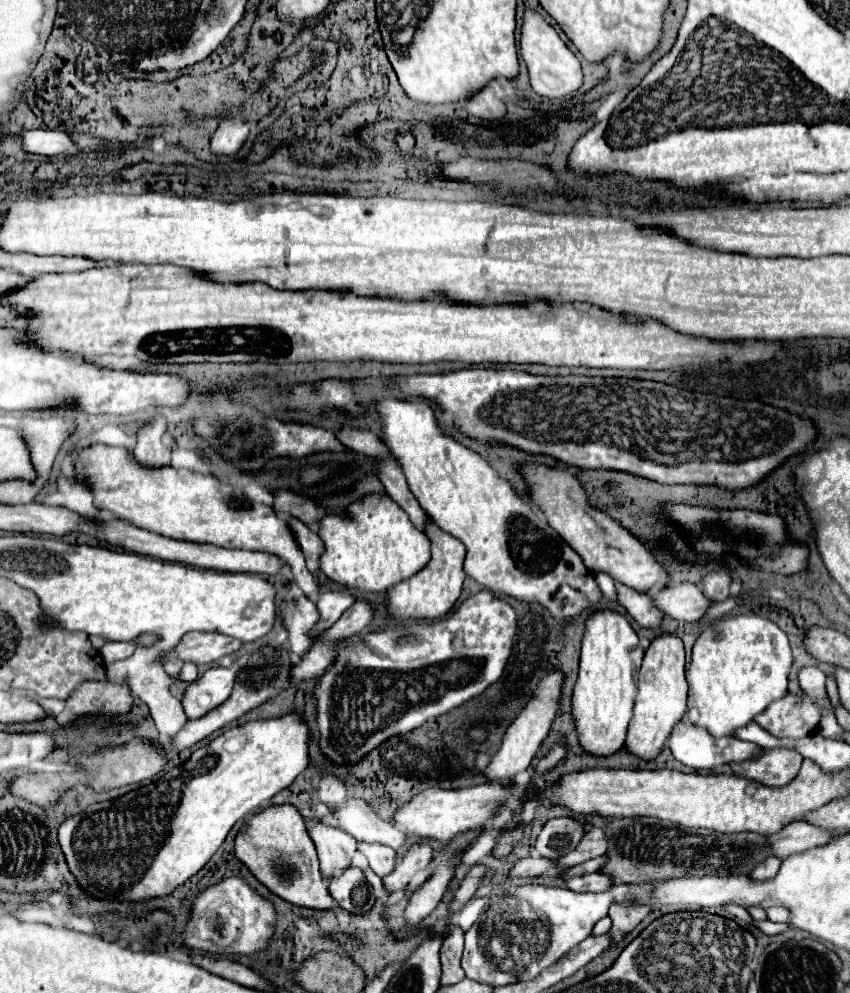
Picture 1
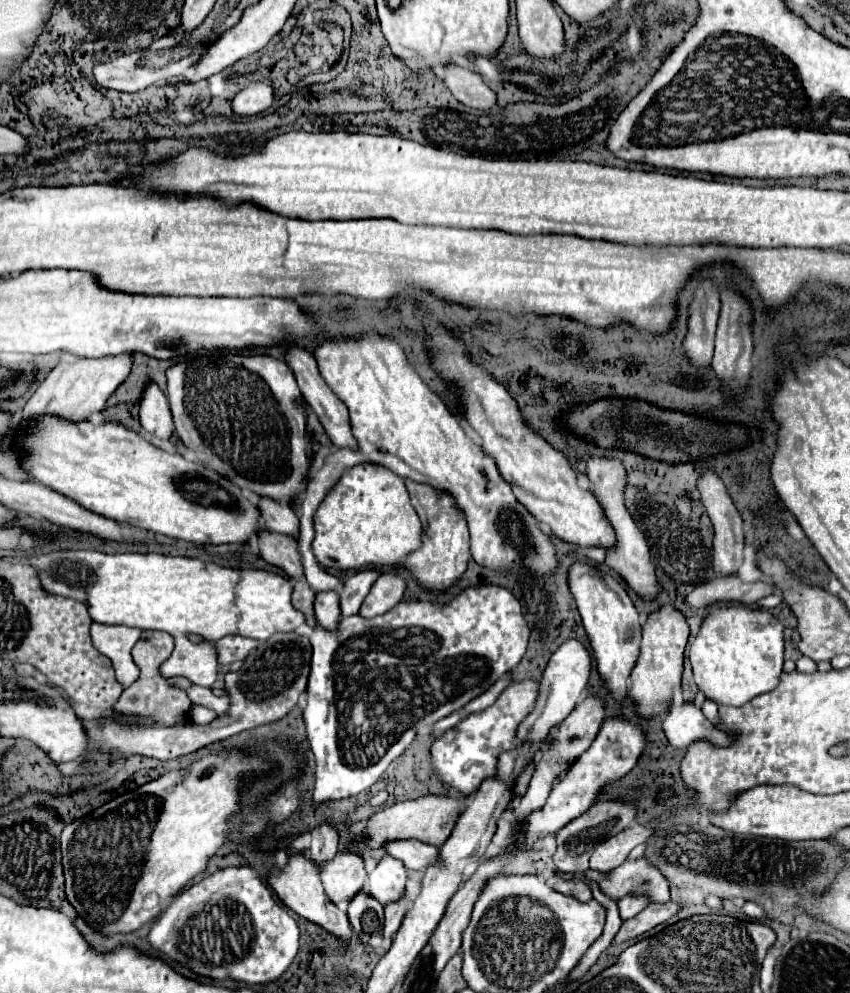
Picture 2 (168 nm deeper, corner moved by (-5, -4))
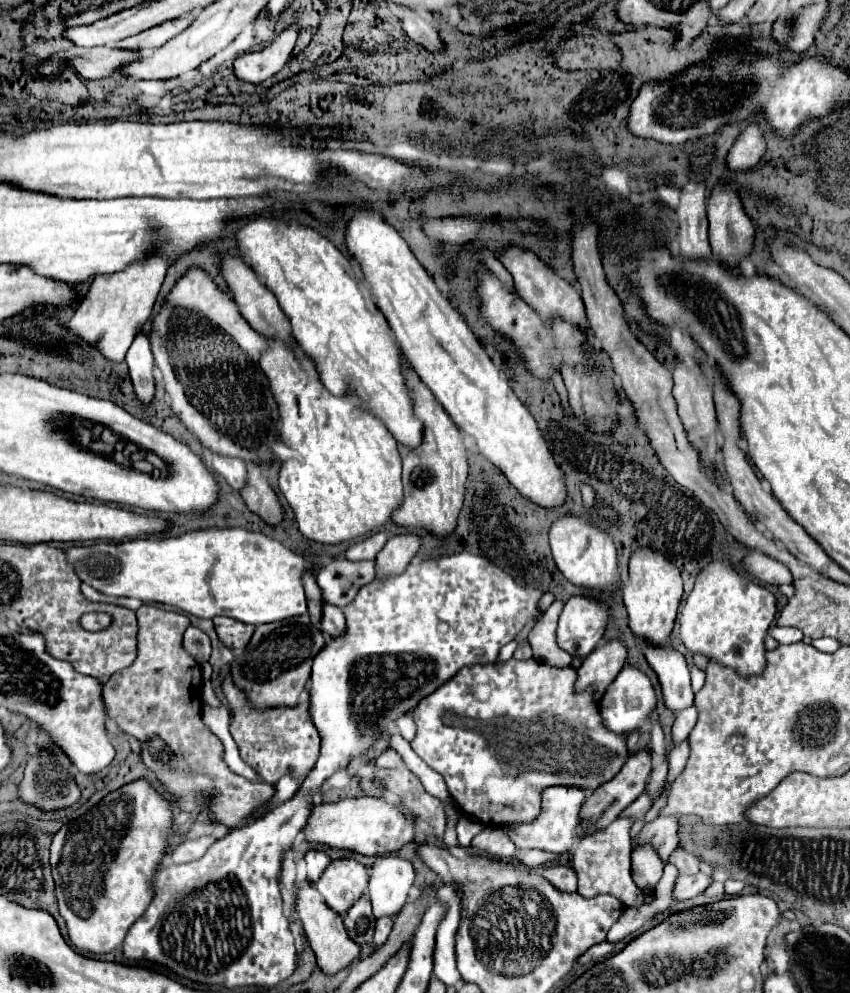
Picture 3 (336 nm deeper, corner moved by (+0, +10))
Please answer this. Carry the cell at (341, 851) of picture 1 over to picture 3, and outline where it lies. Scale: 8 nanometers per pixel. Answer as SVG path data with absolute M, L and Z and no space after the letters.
M352 858L336 860L324 870L320 882L316 884L324 902L344 916L358 898L368 892L368 870Z

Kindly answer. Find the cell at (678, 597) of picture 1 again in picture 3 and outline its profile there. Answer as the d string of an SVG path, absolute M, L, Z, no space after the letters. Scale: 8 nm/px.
M750 552L744 558L744 566L748 570L748 574L752 578L758 578L766 584L778 586L778 584L792 584L792 574L788 570L788 566L780 560L770 558L768 554L760 554L760 552Z

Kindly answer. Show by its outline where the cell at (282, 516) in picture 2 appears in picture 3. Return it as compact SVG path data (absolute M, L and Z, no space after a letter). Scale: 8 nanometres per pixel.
M216 452L210 454L210 462L216 474L220 474L234 490L240 490L240 486L244 484L244 462L240 458L232 458L232 456L220 456Z

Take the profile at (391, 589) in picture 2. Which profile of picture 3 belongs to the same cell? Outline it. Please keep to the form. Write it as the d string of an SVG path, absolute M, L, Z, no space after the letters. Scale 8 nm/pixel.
M412 532L388 538L386 546L376 556L378 578L384 578L388 574L400 574L400 572L404 572L404 568L412 560L412 556L418 552L420 544L422 544L420 536L416 536Z

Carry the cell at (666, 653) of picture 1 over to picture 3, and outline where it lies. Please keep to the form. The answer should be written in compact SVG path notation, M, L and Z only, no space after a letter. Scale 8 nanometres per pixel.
M638 546L632 556L630 556L630 582L624 586L624 606L628 608L628 620L630 620L630 630L636 636L646 638L648 642L656 646L666 646L666 638L672 632L674 618L678 612L678 604L682 600L682 578L680 570L672 566L672 562L660 552L656 546Z

